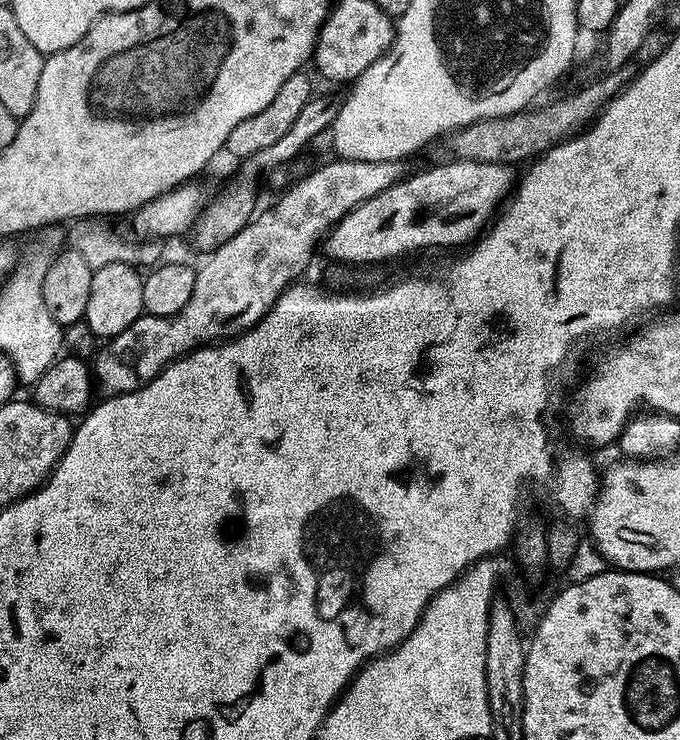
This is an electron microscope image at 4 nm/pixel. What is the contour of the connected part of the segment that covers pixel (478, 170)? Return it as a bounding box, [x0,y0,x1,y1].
[322,158,513,264]

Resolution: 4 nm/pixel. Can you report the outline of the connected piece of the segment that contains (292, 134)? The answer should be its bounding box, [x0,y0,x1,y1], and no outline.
[190,95,341,253]

